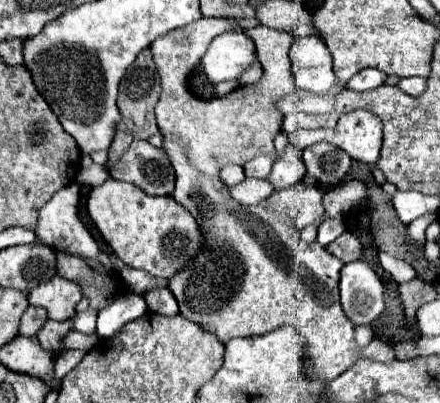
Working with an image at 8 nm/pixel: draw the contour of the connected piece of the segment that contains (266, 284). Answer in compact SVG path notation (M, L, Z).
M200 18L188 26L176 28L166 36L156 38L150 46L158 74L162 78L162 94L156 104L156 120L164 136L162 150L176 172L176 190L172 196L176 202L186 206L186 210L190 210L194 218L198 218L204 236L204 252L198 254L198 258L186 270L178 272L168 282L168 288L174 292L180 304L180 314L188 320L198 322L202 328L212 330L220 342L228 342L230 338L236 336L260 336L284 324L294 326L306 342L306 362L304 362L302 378L328 384L330 380L346 372L358 358L374 358L384 362L396 356L392 346L384 344L378 338L374 338L372 344L368 344L364 350L356 348L354 324L346 318L344 310L340 308L340 296L338 296L338 278L340 278L340 268L344 264L338 258L334 258L330 252L326 252L326 248L322 248L318 242L306 244L300 238L300 234L294 234L294 230L290 230L290 222L286 222L282 214L274 214L264 206L242 206L240 202L236 202L230 196L228 186L218 178L220 168L228 164L242 166L260 154L274 152L272 140L282 126L282 112L276 108L276 102L296 92L296 82L292 76L290 56L288 56L294 36L282 30L266 28L262 24L252 28L258 60L264 62L264 74L258 84L240 86L228 96L212 98L212 100L200 100L188 90L188 74L194 70L194 66L200 64L200 58L204 56L210 40L216 34L237 29L239 27L236 24L223 18Z

